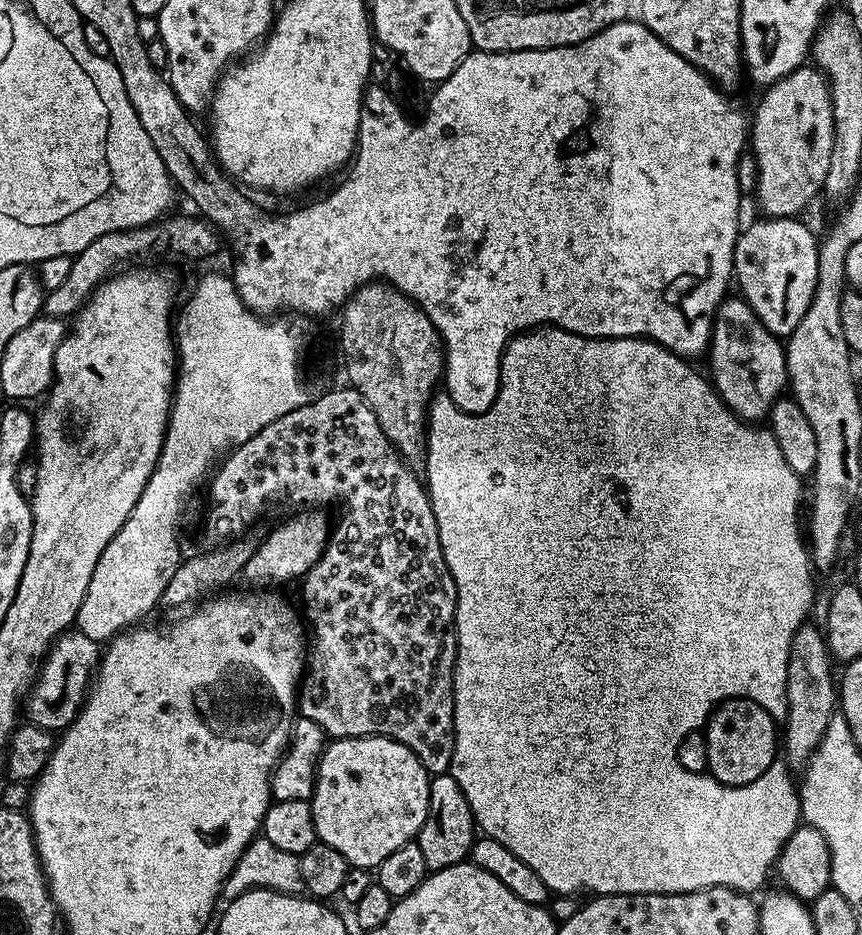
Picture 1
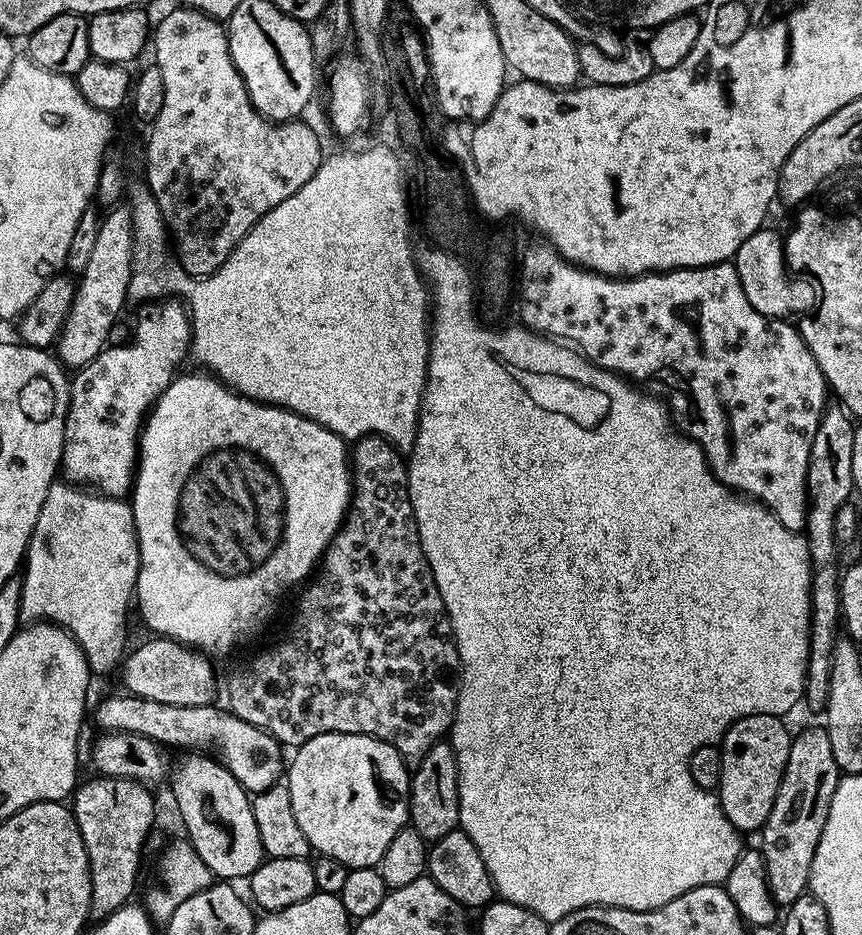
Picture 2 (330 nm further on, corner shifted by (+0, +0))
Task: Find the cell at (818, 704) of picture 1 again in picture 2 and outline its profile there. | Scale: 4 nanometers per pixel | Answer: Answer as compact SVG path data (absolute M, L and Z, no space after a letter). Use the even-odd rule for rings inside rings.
M823 727L808 728L792 736L786 770L770 810L770 818L762 829L764 836L764 869L768 875L768 889L778 906L793 904L809 891L812 863L830 814L834 790L842 779L839 766L834 762L834 750Z

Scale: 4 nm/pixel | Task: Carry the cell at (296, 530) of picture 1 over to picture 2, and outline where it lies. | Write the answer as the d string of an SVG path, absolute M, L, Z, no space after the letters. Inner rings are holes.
M167 636L148 638L145 644L140 644L136 649L129 651L122 661L122 673L124 672L124 684L131 695L149 700L150 702L166 702L170 706L206 706L215 701L216 696L216 672L205 653L188 647L187 644L179 644L176 640L170 640Z

